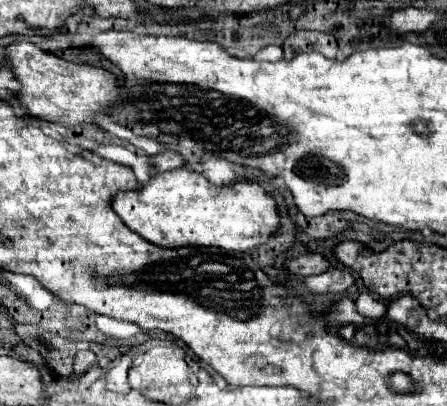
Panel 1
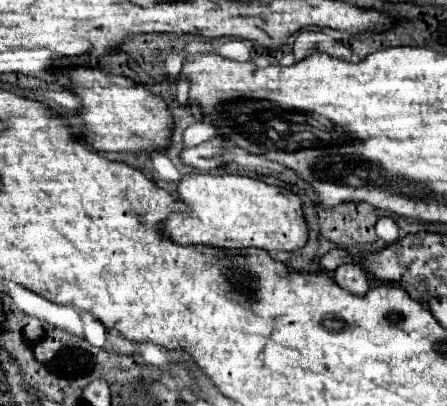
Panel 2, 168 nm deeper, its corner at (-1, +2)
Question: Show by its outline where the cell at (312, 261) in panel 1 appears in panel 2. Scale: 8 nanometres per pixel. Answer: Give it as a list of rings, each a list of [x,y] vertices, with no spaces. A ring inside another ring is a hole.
[[[334,248],[320,260],[320,268],[324,272],[334,272],[340,264],[348,264],[348,262],[352,262],[350,252],[344,250],[344,248]]]

